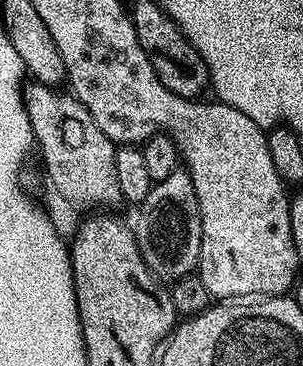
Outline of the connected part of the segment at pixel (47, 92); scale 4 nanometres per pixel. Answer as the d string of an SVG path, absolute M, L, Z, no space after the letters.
M31 81L23 89L22 101L26 103L34 140L37 149L42 149L42 162L55 192L64 201L86 210L82 212L119 205L122 193L120 180L116 180L116 144L96 128L96 120L92 120L88 108L84 108L73 93L36 81Z

